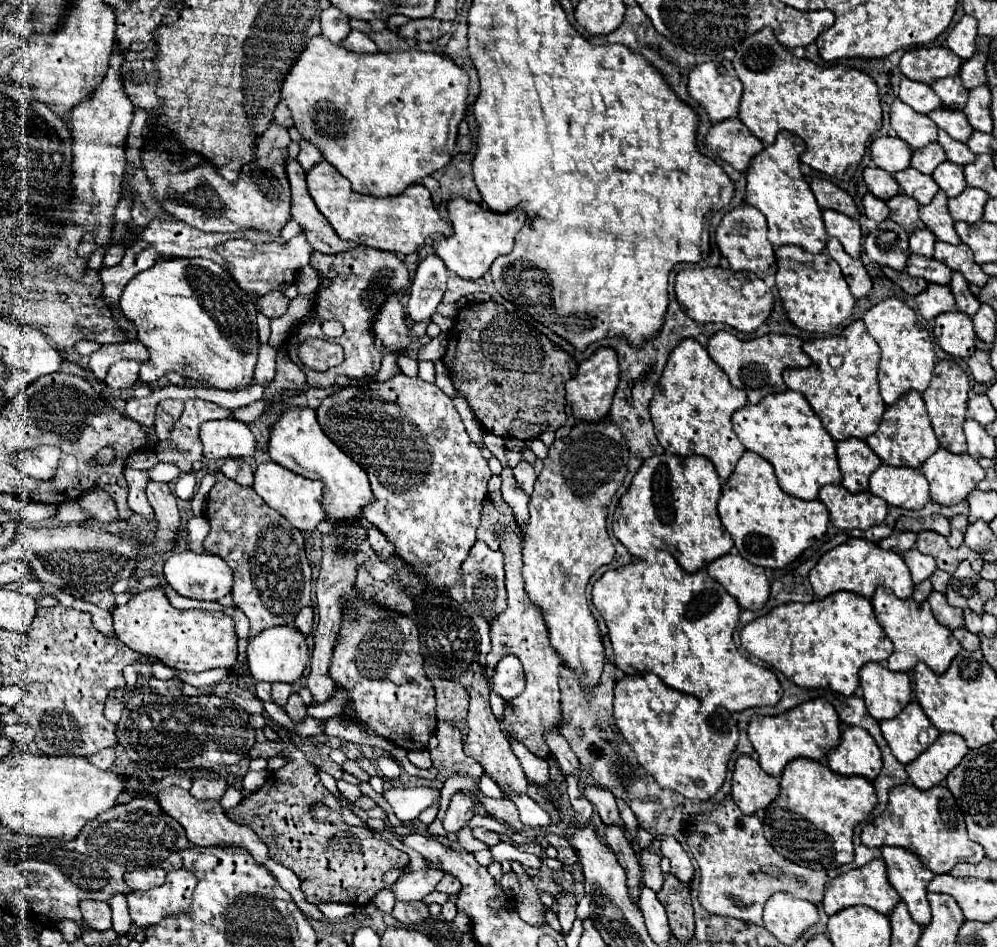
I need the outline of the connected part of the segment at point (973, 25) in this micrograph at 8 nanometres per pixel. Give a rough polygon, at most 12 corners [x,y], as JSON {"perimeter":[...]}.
{"perimeter":[[965,15],[947,45],[961,59],[975,53],[977,21]]}

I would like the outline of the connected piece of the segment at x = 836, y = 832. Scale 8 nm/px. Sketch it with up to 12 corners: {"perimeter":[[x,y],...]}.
{"perimeter":[[795,759],[763,831],[809,869],[853,861],[871,781]]}

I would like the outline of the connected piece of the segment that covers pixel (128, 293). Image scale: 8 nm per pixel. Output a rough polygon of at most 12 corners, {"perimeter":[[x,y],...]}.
{"perimeter":[[159,257],[125,287],[157,377],[243,389],[255,305],[201,257]]}

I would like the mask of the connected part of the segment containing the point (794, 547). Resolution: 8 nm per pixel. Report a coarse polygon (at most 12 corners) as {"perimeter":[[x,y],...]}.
{"perimeter":[[743,453],[717,509],[739,555],[781,569],[823,537],[821,501]]}

